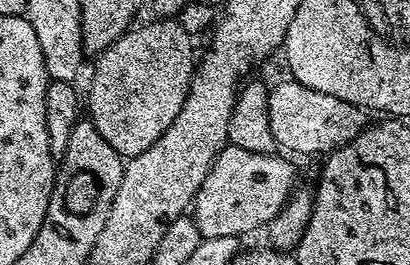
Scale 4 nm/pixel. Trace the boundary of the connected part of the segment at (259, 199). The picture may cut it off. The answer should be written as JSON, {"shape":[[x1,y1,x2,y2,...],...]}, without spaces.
{"shape":[[237,145,222,148,220,154,214,158,214,164,210,166,208,177,204,177,200,189,195,193,192,204,192,218,196,221,203,239,233,235,245,237,249,231,254,231,257,227,265,228,267,223,276,217,296,187,294,167,281,157,286,158,278,153,265,155,262,152,249,152,248,149]]}

